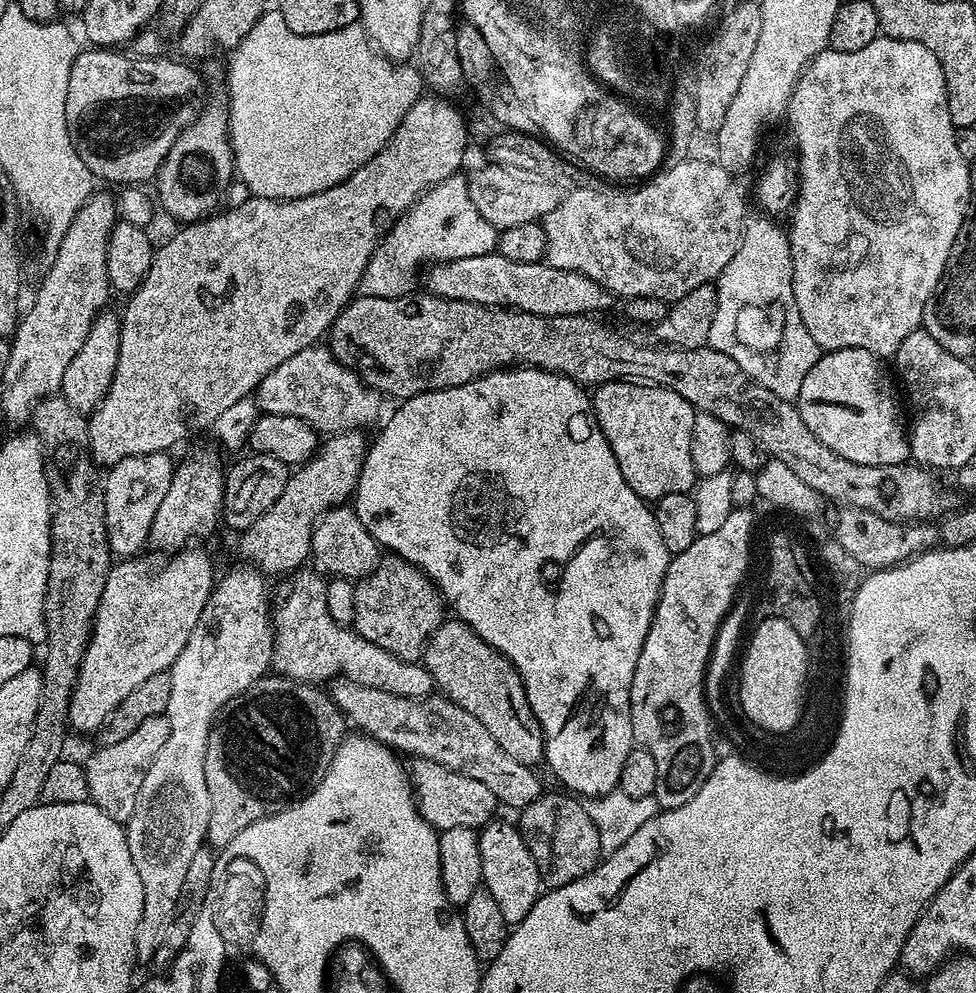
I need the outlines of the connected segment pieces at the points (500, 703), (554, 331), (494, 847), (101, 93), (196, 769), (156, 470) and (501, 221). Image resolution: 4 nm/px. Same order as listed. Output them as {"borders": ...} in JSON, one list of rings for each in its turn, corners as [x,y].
{"borders":[[[[458,618],[437,624],[422,649],[422,663],[432,676],[433,685],[462,706],[466,714],[481,722],[510,758],[531,768],[543,761],[544,736],[530,710],[521,676],[516,667],[496,648],[490,647],[469,624],[463,624]]],[[[407,294],[400,297],[392,298],[374,298],[357,295],[355,298],[349,299],[344,305],[343,310],[336,315],[335,322],[332,323],[330,331],[326,336],[326,344],[330,349],[335,360],[340,364],[346,365],[350,369],[355,369],[361,380],[370,388],[376,389],[377,392],[385,397],[397,396],[397,401],[403,402],[412,396],[417,396],[423,392],[437,392],[438,390],[446,390],[447,388],[457,388],[466,382],[476,380],[480,376],[485,376],[487,372],[494,372],[511,368],[513,366],[527,366],[530,368],[542,368],[545,372],[556,372],[559,376],[569,376],[570,379],[576,381],[581,386],[599,386],[608,384],[611,380],[626,380],[631,378],[636,382],[647,382],[653,386],[661,388],[669,388],[678,394],[682,394],[682,398],[686,398],[686,402],[690,402],[697,412],[705,412],[706,414],[714,414],[714,418],[721,420],[723,424],[727,424],[729,429],[745,432],[751,440],[755,440],[761,449],[768,451],[767,455],[778,462],[786,462],[786,466],[790,466],[790,470],[794,470],[794,474],[798,474],[798,478],[802,482],[806,482],[806,486],[810,486],[810,490],[814,490],[825,501],[833,500],[836,506],[845,508],[861,508],[862,510],[870,510],[874,514],[878,514],[887,520],[899,520],[901,522],[932,522],[949,511],[948,496],[940,488],[932,485],[931,471],[925,470],[921,465],[915,462],[905,462],[902,464],[855,464],[846,458],[842,458],[838,454],[834,454],[834,450],[830,450],[830,446],[826,446],[822,442],[818,442],[818,438],[814,434],[814,430],[810,430],[810,426],[806,426],[806,422],[802,422],[800,410],[795,403],[790,400],[778,398],[778,394],[771,392],[766,386],[762,386],[755,378],[747,376],[744,368],[738,366],[738,362],[734,362],[734,358],[730,358],[726,354],[722,354],[718,350],[707,346],[702,348],[677,348],[675,346],[656,346],[660,348],[632,348],[632,340],[628,336],[623,336],[620,332],[615,332],[608,324],[603,324],[603,319],[593,318],[591,315],[586,316],[539,316],[538,314],[530,314],[529,312],[518,312],[506,308],[487,308],[485,304],[475,304],[472,302],[464,302],[462,300],[447,300],[441,296],[431,294],[423,294],[424,296],[414,296],[415,294]]],[[[493,822],[479,829],[480,854],[482,856],[482,887],[494,898],[502,918],[510,926],[523,924],[526,914],[534,910],[534,902],[542,895],[538,866],[522,842],[522,834],[515,823]]],[[[88,46],[77,51],[74,58],[74,66],[70,66],[70,86],[66,86],[66,126],[70,130],[70,138],[86,166],[92,171],[93,177],[109,180],[115,186],[127,186],[129,184],[143,185],[151,181],[156,175],[156,171],[162,166],[166,154],[170,154],[170,146],[186,130],[186,126],[191,124],[194,117],[199,113],[202,107],[200,96],[200,76],[188,64],[179,64],[176,60],[164,60],[165,58],[149,58],[139,54],[127,56],[124,50],[113,50],[108,46]]],[[[240,566],[244,568],[232,568],[224,577],[215,581],[212,593],[208,596],[206,606],[198,618],[198,626],[190,634],[182,654],[172,664],[170,669],[170,702],[168,703],[167,717],[170,722],[170,738],[158,750],[154,762],[150,762],[150,770],[146,770],[146,778],[142,778],[142,790],[138,790],[138,802],[134,806],[134,814],[126,822],[128,833],[128,845],[130,846],[130,858],[138,869],[138,878],[142,878],[142,922],[138,922],[138,934],[136,935],[136,959],[140,962],[150,962],[154,958],[154,950],[158,950],[158,942],[162,942],[162,934],[168,931],[173,916],[176,914],[178,898],[182,894],[182,882],[186,882],[186,869],[190,866],[194,854],[198,854],[200,848],[205,847],[208,834],[208,823],[210,822],[210,790],[206,790],[206,748],[207,740],[210,738],[213,724],[217,716],[232,699],[238,698],[248,687],[266,676],[272,668],[272,646],[274,643],[274,629],[272,627],[272,609],[270,607],[270,588],[267,588],[265,577],[251,566]]],[[[162,452],[149,456],[127,456],[122,462],[107,469],[108,477],[102,480],[104,505],[106,506],[106,538],[113,557],[132,558],[143,544],[149,543],[150,526],[154,526],[154,514],[170,490],[174,464]]],[[[482,163],[476,173],[467,177],[470,201],[478,212],[497,230],[519,226],[522,222],[539,221],[554,206],[562,195],[559,183],[547,181],[539,172],[524,170],[519,166]]]]}

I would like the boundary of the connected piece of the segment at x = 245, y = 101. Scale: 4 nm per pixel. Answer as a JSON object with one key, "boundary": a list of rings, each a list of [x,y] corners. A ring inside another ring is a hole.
{"boundary":[[[265,10],[250,30],[250,34],[246,34],[246,38],[242,38],[238,47],[231,49],[230,56],[232,56],[232,61],[228,64],[226,107],[228,110],[228,139],[232,142],[234,172],[238,180],[246,185],[251,195],[271,200],[306,198],[330,190],[346,178],[350,178],[350,174],[354,174],[354,170],[358,170],[366,162],[370,162],[370,158],[374,158],[374,154],[378,154],[386,147],[388,140],[399,128],[402,118],[410,110],[410,106],[420,99],[426,88],[419,70],[411,63],[395,64],[388,57],[381,56],[364,32],[363,24],[359,22],[326,34],[303,36],[294,34],[294,30],[290,30],[290,26],[286,26],[286,18],[280,11]]]}

